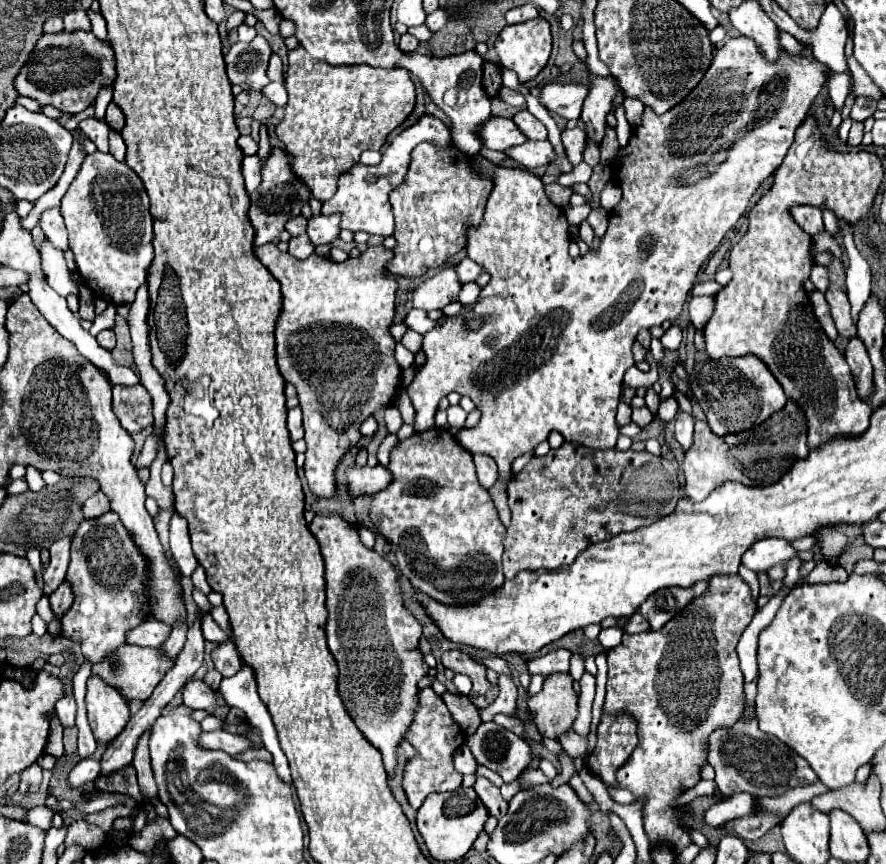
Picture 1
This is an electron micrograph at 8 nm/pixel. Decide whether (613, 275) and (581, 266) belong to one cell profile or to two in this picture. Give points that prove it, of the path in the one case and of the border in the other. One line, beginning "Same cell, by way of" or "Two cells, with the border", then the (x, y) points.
Same cell, by way of (596, 271)

